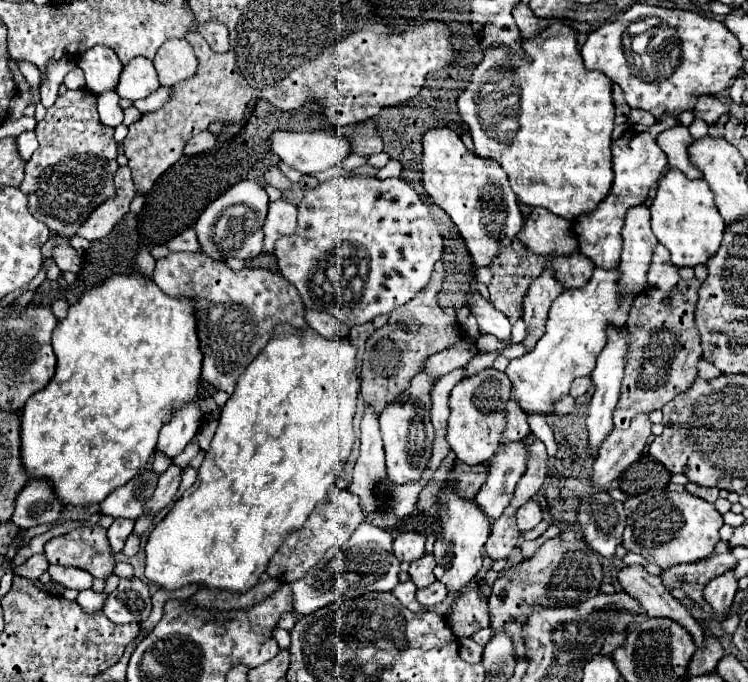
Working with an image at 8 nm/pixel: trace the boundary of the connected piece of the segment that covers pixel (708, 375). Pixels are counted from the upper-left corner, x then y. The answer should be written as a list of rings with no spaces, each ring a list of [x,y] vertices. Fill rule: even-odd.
[[[699,360],[699,376],[705,378],[705,380],[711,380],[711,378],[717,378],[721,374],[719,368],[715,368],[715,364],[707,362],[707,360]]]

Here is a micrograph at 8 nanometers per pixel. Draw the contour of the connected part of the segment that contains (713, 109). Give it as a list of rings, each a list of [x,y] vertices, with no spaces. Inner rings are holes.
[[[701,96],[699,104],[695,104],[695,110],[693,110],[695,118],[705,120],[707,124],[715,124],[717,118],[725,112],[729,112],[729,106],[725,100],[717,98],[717,96]]]

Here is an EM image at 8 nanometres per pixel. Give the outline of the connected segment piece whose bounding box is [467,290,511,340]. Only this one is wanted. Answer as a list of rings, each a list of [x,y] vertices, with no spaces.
[[[469,290],[467,304],[475,312],[481,332],[493,334],[493,336],[497,336],[501,340],[511,338],[511,322],[509,322],[509,318],[503,312],[499,312],[491,302],[487,302],[483,296],[479,296],[473,290]]]

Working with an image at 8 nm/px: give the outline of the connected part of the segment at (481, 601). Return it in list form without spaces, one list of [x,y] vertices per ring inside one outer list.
[[[471,588],[467,592],[461,592],[451,602],[449,626],[457,638],[473,636],[477,630],[489,626],[487,598],[479,588]]]

